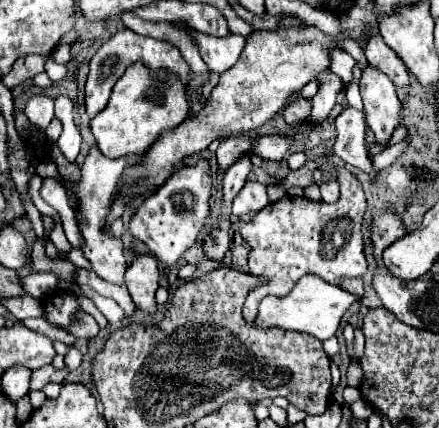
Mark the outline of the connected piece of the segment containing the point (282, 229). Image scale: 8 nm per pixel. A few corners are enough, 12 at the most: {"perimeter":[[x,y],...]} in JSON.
{"perimeter":[[338,169],[332,205],[284,197],[242,229],[242,307],[316,273],[342,287],[366,273],[360,181]]}

